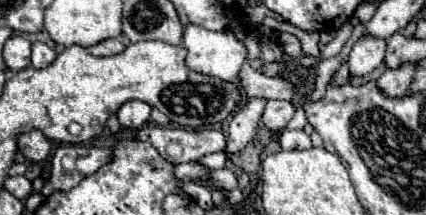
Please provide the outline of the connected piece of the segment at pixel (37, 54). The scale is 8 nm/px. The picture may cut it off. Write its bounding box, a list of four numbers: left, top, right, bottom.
[30,43,56,69]

